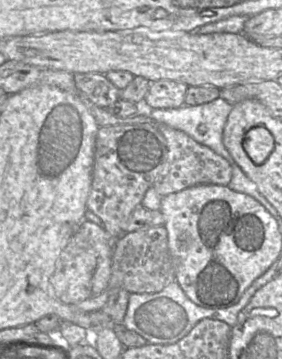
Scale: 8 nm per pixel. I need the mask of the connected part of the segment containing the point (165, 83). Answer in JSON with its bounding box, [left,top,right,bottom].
[143,79,188,109]

